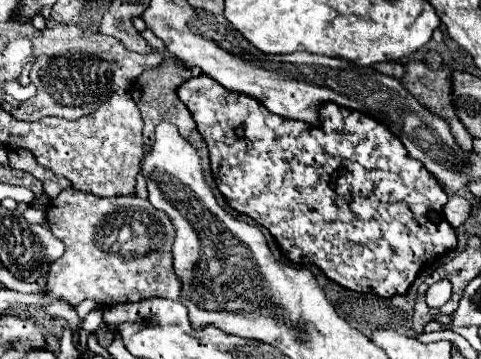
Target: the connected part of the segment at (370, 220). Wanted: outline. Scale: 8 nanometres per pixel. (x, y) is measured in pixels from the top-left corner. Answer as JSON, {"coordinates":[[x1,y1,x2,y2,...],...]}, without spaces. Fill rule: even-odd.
{"coordinates":[[204,73,180,85,178,97,190,109,200,135,208,143,214,179,222,183,222,195,230,207,264,225,292,263,306,265,308,255,308,261,338,285,392,297,406,293,426,265,456,247,456,233,442,217,448,193,422,163,406,155,402,141,370,115,326,103,319,110,320,127,278,119,256,99,226,91]]}

